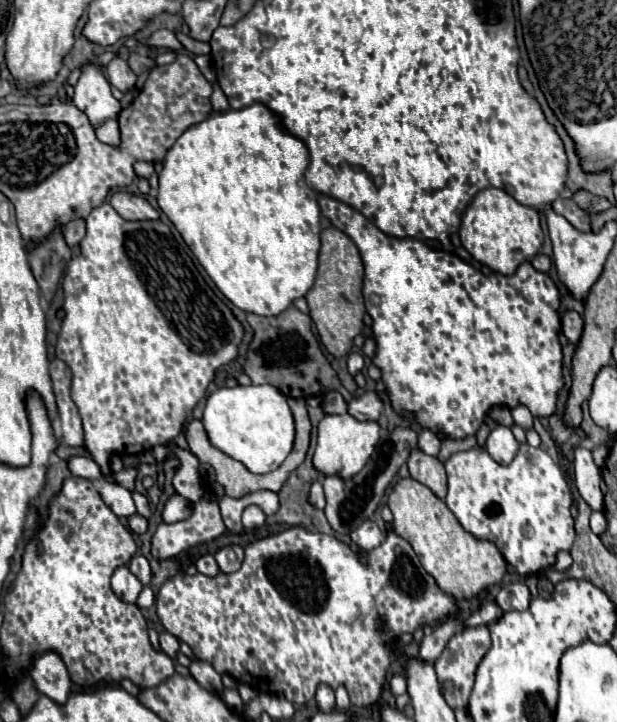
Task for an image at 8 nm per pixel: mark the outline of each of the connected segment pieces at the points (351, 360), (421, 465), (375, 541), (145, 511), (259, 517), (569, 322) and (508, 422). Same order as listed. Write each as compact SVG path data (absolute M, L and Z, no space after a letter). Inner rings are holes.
M351 352L347 359L347 369L354 378L364 368L364 357L359 352Z
M413 450L407 460L411 478L399 480L389 494L389 508L393 512L393 530L411 544L417 552L421 566L429 576L437 580L443 592L449 592L455 600L473 600L487 592L489 586L499 584L507 572L507 562L495 544L477 540L465 532L453 512L437 496L447 494L447 474L443 464L435 456L427 456ZM421 482L421 484L419 484ZM433 492L437 494L433 494Z
M365 520L357 530L351 532L351 540L365 552L371 552L373 548L377 548L383 540L385 534L379 530L379 526L371 520Z
M133 492L133 500L135 500L135 506L137 506L137 512L139 512L143 518L149 520L151 516L151 508L147 498L141 496L139 492Z
M251 504L251 506L247 506L243 510L243 526L245 526L245 530L253 530L253 528L263 526L265 518L267 518L265 512L259 506L255 506L255 504Z
M569 310L563 314L563 334L567 336L569 342L573 342L573 344L579 342L581 334L583 334L583 318L577 312Z
M493 408L491 418L497 420L499 424L503 424L503 426L509 426L509 428L513 426L513 418L511 418L511 412L507 408Z

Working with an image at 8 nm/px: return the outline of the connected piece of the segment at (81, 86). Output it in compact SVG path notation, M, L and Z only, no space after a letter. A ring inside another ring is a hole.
M99 64L81 66L81 76L75 84L73 104L87 114L93 128L101 126L109 118L117 118L121 110L121 104L113 98L111 84L107 82Z

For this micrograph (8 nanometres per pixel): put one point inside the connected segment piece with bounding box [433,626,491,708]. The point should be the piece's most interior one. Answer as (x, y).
(456, 666)

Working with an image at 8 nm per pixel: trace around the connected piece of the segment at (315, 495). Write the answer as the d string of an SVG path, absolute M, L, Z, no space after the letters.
M313 482L311 484L311 490L309 490L309 504L313 508L323 508L325 506L325 496L323 496L323 486L319 482Z

